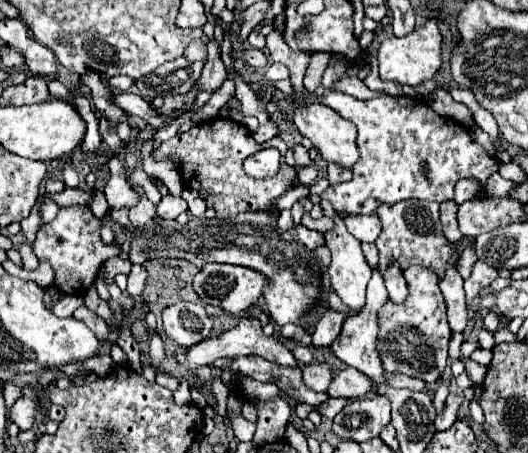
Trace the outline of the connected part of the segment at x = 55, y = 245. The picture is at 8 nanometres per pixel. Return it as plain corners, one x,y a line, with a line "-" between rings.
69,206
61,208
53,222
39,228
33,242
33,252
39,260
49,260
55,270
55,288
59,288
63,294
85,296
89,286
93,286
95,278
99,276
105,260
121,254
121,246
115,240
111,244
101,240
101,226
103,218
93,216
89,206

